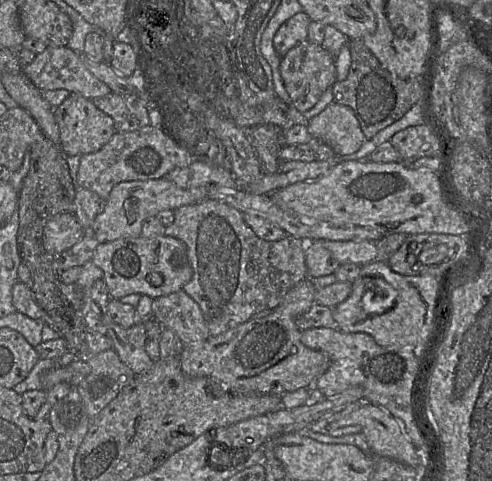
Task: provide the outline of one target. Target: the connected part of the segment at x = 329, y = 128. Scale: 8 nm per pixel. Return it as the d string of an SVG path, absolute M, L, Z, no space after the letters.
M335 101L311 118L307 128L338 156L357 152L367 140L353 110Z

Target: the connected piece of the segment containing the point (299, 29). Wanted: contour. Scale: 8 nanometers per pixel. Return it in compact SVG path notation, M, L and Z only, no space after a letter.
M303 11L283 23L273 38L277 55L282 58L299 43L307 40L308 26L312 20Z

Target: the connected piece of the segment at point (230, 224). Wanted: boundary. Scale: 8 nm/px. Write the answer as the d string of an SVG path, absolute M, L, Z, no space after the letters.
M205 199L200 202L188 205L182 205L174 210L174 221L165 227L164 234L177 238L185 243L187 247L187 262L193 270L193 277L183 290L200 306L202 315L205 319L210 336L218 336L244 322L252 319L252 316L265 309L275 309L283 300L287 292L307 277L307 267L305 260L306 243L304 240L286 235L284 238L274 242L268 242L259 238L254 231L245 223L243 213L217 199Z

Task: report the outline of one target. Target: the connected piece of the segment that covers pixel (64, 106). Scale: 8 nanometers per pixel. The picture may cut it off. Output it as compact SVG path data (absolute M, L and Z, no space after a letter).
M71 93L54 108L54 116L59 127L60 148L65 156L95 153L107 144L115 133L113 119L81 94Z

